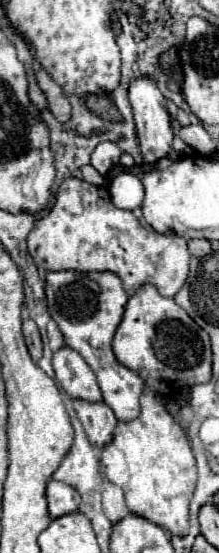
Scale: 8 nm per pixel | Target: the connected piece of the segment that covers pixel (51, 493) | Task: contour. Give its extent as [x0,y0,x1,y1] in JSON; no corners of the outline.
[47,479,81,519]

